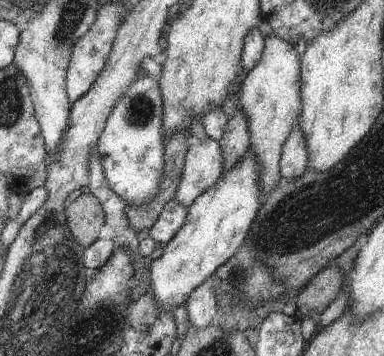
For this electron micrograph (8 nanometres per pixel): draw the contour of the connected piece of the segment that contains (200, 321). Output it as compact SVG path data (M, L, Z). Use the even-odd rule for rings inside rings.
M213 277L208 278L187 297L185 306L191 325L196 329L208 327L220 304L214 295Z

